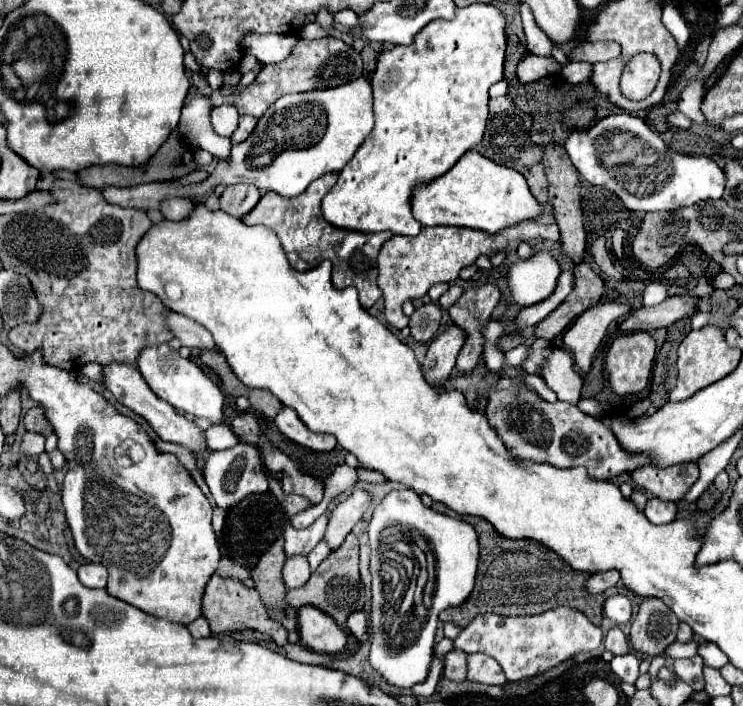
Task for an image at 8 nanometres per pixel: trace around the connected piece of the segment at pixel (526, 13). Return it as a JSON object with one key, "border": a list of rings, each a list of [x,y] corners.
{"border":[[[520,5],[520,15],[522,15],[522,23],[524,23],[530,53],[542,55],[542,57],[552,57],[552,41],[536,27],[532,11],[528,9],[528,5]]]}

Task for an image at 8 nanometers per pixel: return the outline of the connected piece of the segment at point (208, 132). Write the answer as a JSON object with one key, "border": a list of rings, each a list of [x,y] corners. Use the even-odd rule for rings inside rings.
{"border":[[[196,97],[192,103],[186,103],[180,117],[180,133],[188,143],[200,145],[200,149],[212,153],[216,159],[228,159],[232,143],[228,137],[214,133],[210,123],[210,99]]]}

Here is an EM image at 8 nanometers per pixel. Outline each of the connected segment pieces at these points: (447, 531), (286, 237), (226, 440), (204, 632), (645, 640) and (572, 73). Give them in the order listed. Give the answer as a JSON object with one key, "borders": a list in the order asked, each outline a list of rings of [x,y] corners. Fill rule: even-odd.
{"borders":[[[[398,489],[388,493],[370,519],[370,575],[372,575],[372,607],[368,623],[372,629],[372,647],[368,661],[388,685],[398,689],[410,689],[416,683],[422,683],[428,677],[428,667],[434,661],[434,637],[438,627],[438,613],[450,607],[460,607],[474,589],[474,579],[478,571],[478,535],[474,527],[462,519],[454,519],[442,513],[436,513],[420,501],[412,489]],[[398,525],[410,527],[422,533],[430,547],[434,547],[434,557],[414,557],[414,593],[404,597],[404,601],[394,607],[386,607],[380,579],[380,537],[398,537]]],[[[326,173],[326,175],[318,177],[316,181],[312,181],[308,185],[308,189],[296,199],[286,199],[286,197],[280,197],[280,195],[270,191],[244,217],[244,221],[248,225],[272,227],[278,233],[280,243],[284,245],[284,251],[288,255],[290,265],[298,271],[312,269],[314,267],[314,255],[322,255],[322,259],[330,259],[334,265],[334,269],[332,269],[334,287],[336,289],[346,289],[350,285],[356,287],[360,293],[360,305],[364,309],[368,309],[382,295],[382,291],[376,283],[376,277],[378,277],[376,257],[378,257],[380,247],[384,245],[384,241],[388,241],[392,237],[392,233],[388,233],[388,231],[382,231],[382,233],[346,231],[346,229],[338,229],[338,227],[326,223],[322,217],[322,211],[320,211],[320,201],[336,185],[336,181],[338,181],[336,173]]],[[[218,423],[206,431],[206,441],[212,449],[226,449],[236,445],[238,437],[232,433],[232,429],[226,423]]],[[[198,617],[196,621],[192,621],[188,625],[188,629],[194,637],[208,637],[210,635],[210,627],[208,627],[208,621],[204,617]]],[[[646,597],[630,627],[630,643],[636,653],[656,657],[676,639],[678,619],[670,609],[654,597]]],[[[570,61],[562,69],[562,77],[570,83],[586,83],[590,81],[590,75],[592,75],[592,63],[586,61]]]]}

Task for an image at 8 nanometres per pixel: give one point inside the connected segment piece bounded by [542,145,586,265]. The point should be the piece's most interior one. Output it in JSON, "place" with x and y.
{"place":[563,184]}

